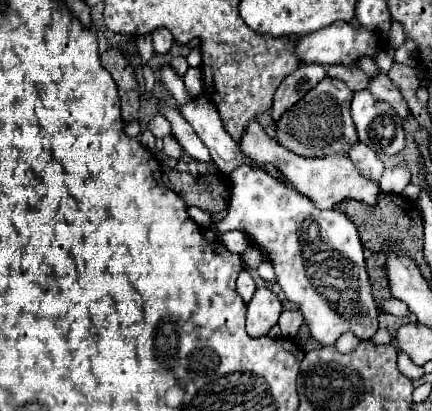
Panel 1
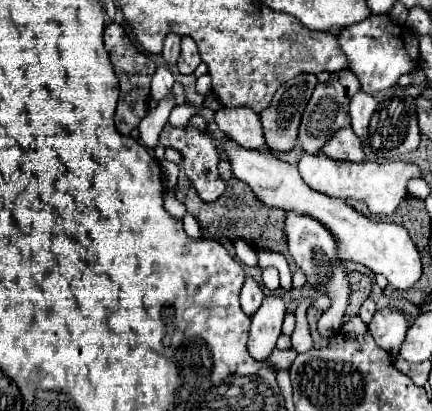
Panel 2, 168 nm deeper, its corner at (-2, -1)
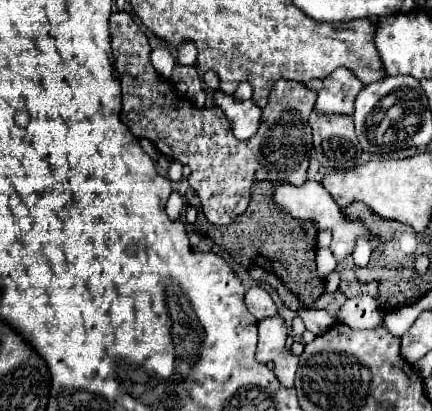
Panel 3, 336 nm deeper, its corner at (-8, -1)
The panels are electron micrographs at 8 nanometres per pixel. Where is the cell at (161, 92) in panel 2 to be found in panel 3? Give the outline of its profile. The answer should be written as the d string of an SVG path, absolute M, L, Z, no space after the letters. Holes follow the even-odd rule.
M160 45L152 51L152 65L164 79L170 79L170 73L174 69L174 57L172 57L168 45Z

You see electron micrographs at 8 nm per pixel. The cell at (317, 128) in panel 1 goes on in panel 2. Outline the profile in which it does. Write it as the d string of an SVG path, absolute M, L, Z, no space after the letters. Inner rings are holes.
M348 69L336 71L336 73L332 73L330 81L316 85L316 89L310 97L310 103L306 105L306 109L302 113L302 121L300 121L300 127L298 127L298 145L306 153L310 153L310 155L322 153L322 147L334 137L334 133L350 125L348 103L350 103L352 95L358 93L358 91L360 91L358 79Z

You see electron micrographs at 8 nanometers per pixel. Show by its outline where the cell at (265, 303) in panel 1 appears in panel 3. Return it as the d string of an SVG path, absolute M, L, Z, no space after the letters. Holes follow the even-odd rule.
M270 317L258 323L258 349L256 349L256 361L258 363L276 363L280 371L286 371L288 381L282 381L282 385L292 387L294 385L294 355L288 351L282 351L286 347L286 325L282 317Z

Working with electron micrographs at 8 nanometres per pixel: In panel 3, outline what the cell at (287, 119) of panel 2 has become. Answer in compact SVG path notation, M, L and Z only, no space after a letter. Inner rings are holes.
M118 11L110 15L110 37L112 37L112 53L114 53L114 69L118 73L120 85L122 85L122 123L140 139L146 137L154 143L160 155L168 157L170 161L178 161L182 165L188 165L192 169L188 177L189 186L198 193L202 203L202 213L208 223L212 225L230 225L238 215L242 215L250 203L252 187L256 181L270 181L274 185L290 183L290 185L304 185L308 181L308 163L310 163L310 151L312 151L312 129L308 125L308 115L314 109L316 93L306 89L298 81L286 81L280 79L272 85L268 103L262 109L260 129L254 137L248 141L238 141L230 125L222 113L220 107L194 107L194 103L176 91L176 87L156 73L156 69L150 63L150 45L144 35L144 31L132 21L132 17L126 11Z

